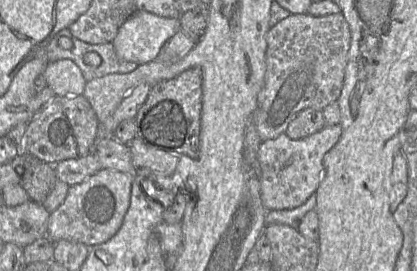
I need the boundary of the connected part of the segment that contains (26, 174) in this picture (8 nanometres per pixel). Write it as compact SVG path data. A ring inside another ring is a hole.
M30 156L21 175L21 186L30 199L42 204L58 182L54 165Z

